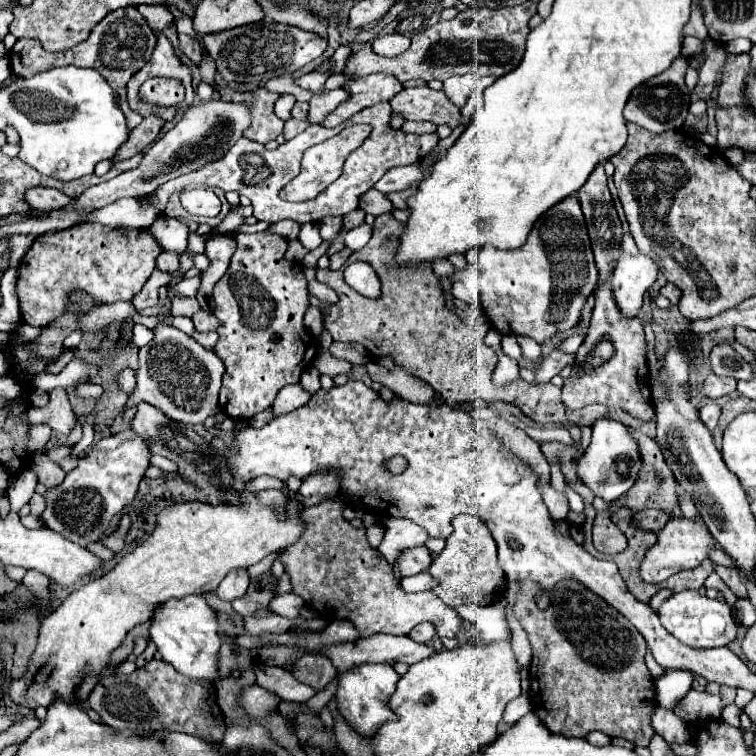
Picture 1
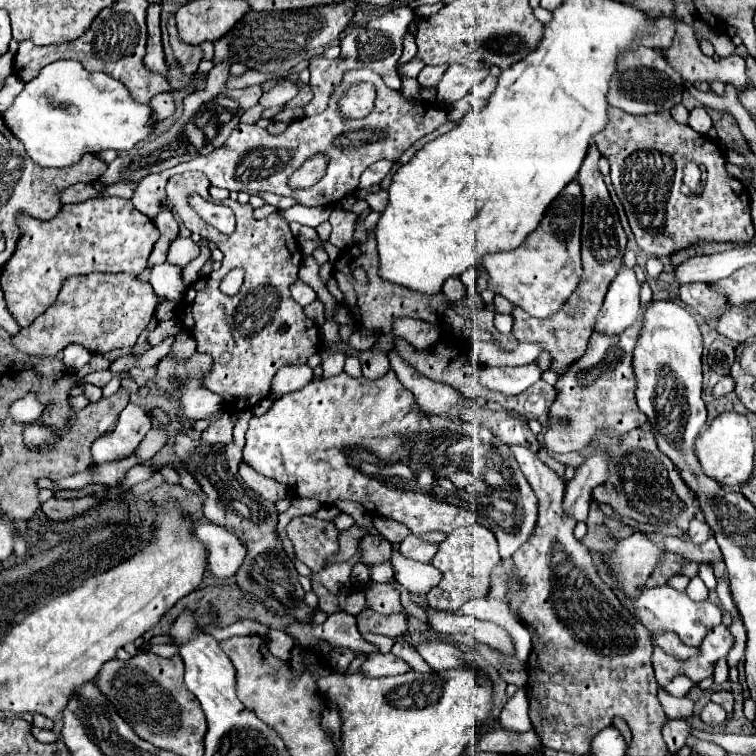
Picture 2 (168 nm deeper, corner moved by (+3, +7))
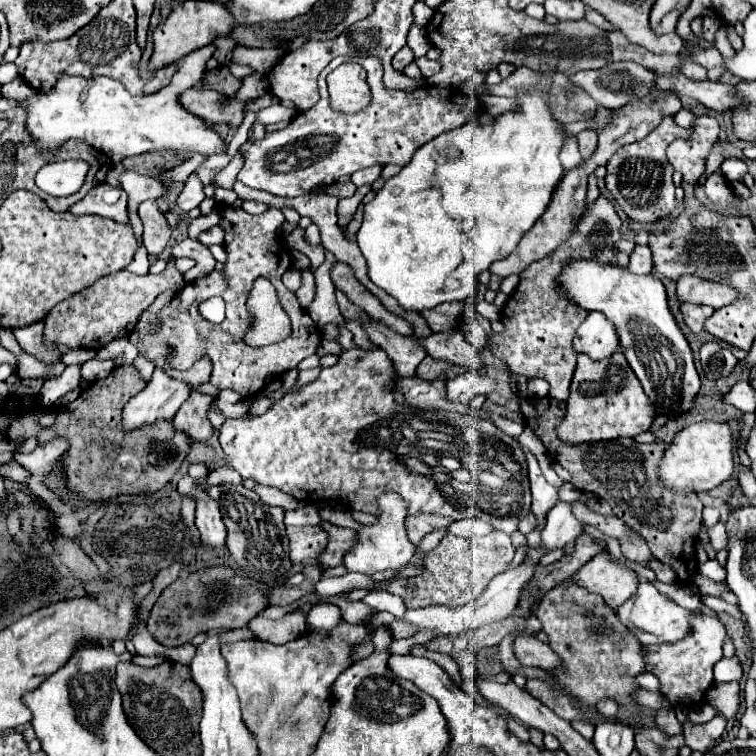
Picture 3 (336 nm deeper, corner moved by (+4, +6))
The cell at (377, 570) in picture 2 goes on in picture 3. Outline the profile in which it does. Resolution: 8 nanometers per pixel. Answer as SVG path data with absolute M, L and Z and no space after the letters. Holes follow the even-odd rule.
M389 491L377 497L379 515L373 525L361 525L357 533L357 543L343 555L343 565L347 571L359 571L365 575L373 575L387 569L399 569L409 563L415 553L415 545L407 539L405 533L405 519L407 519L407 503L401 499L399 493Z

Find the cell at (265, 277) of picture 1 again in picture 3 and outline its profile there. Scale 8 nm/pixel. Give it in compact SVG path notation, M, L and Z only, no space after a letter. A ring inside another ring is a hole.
M223 207L221 227L225 231L225 241L227 241L225 271L223 273L213 271L203 279L187 283L181 291L173 295L171 303L157 313L151 313L149 309L145 309L135 325L135 333L139 335L139 355L151 361L155 369L161 369L161 371L165 371L167 367L187 371L199 357L207 355L213 361L211 385L217 389L233 389L245 397L257 395L273 379L277 379L289 369L295 369L299 361L313 355L321 341L321 331L315 325L315 321L303 311L295 293L291 293L281 283L281 275L291 267L291 257L281 247L279 233L277 233L277 227L281 227L283 221L285 221L283 213L275 207L269 207L261 215L249 215L243 209ZM259 277L267 277L277 289L279 303L291 319L293 333L285 341L279 341L267 347L249 347L241 341L241 337L249 327L249 313L245 307L245 299L255 279ZM213 295L221 295L227 303L227 317L219 325L205 321L197 313L197 305Z

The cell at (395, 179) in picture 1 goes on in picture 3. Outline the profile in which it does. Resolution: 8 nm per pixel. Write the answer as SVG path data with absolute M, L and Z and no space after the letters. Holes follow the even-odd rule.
M375 165L375 167L367 167L367 169L361 169L361 171L353 173L351 175L351 181L359 187L359 185L371 185L379 177L381 177L381 165Z

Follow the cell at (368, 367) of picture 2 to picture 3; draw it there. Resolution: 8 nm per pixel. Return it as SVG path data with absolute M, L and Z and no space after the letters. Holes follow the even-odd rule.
M321 339L319 347L317 347L317 355L323 357L325 353L335 353L335 355L339 355L339 353L341 353L341 345L335 343L333 339Z

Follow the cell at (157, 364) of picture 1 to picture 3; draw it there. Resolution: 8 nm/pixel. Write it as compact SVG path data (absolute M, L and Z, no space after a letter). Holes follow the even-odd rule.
M221 391L215 401L217 401L217 407L219 407L219 409L225 413L225 417L229 417L229 419L239 419L239 417L249 415L251 403L253 403L253 399L249 397L249 399L245 399L245 409L241 409L243 397L241 397L239 393L235 393L235 391Z

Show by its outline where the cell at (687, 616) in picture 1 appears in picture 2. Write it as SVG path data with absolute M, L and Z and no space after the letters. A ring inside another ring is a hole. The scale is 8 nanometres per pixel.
M658 586L648 588L636 598L636 610L640 622L652 632L652 630L670 630L680 636L680 640L688 646L700 646L706 634L722 624L722 608L714 604L712 600L694 602L688 598L686 592L678 592L670 586Z

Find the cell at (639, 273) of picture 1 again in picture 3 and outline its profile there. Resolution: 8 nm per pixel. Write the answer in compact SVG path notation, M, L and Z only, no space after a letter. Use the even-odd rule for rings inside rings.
M593 311L587 315L583 325L577 329L573 339L573 351L589 355L591 359L607 359L609 355L617 353L619 349L619 337L615 327L599 315L599 311Z

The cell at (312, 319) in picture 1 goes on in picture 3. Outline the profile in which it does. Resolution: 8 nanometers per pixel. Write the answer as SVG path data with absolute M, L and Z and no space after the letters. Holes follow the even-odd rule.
M287 271L287 273L283 275L283 285L285 285L287 289L291 289L291 291L297 291L299 285L301 285L301 273L299 273L299 271Z

